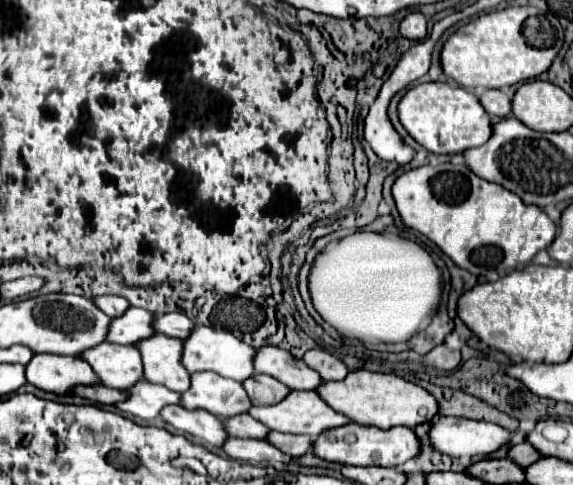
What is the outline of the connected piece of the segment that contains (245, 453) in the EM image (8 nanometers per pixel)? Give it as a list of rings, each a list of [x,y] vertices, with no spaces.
[[[230,437],[230,439],[226,439],[226,447],[222,447],[222,451],[232,459],[244,461],[250,465],[258,465],[258,463],[280,465],[286,459],[286,455],[282,451],[278,451],[274,445],[270,445],[266,441],[258,441],[258,439]]]

